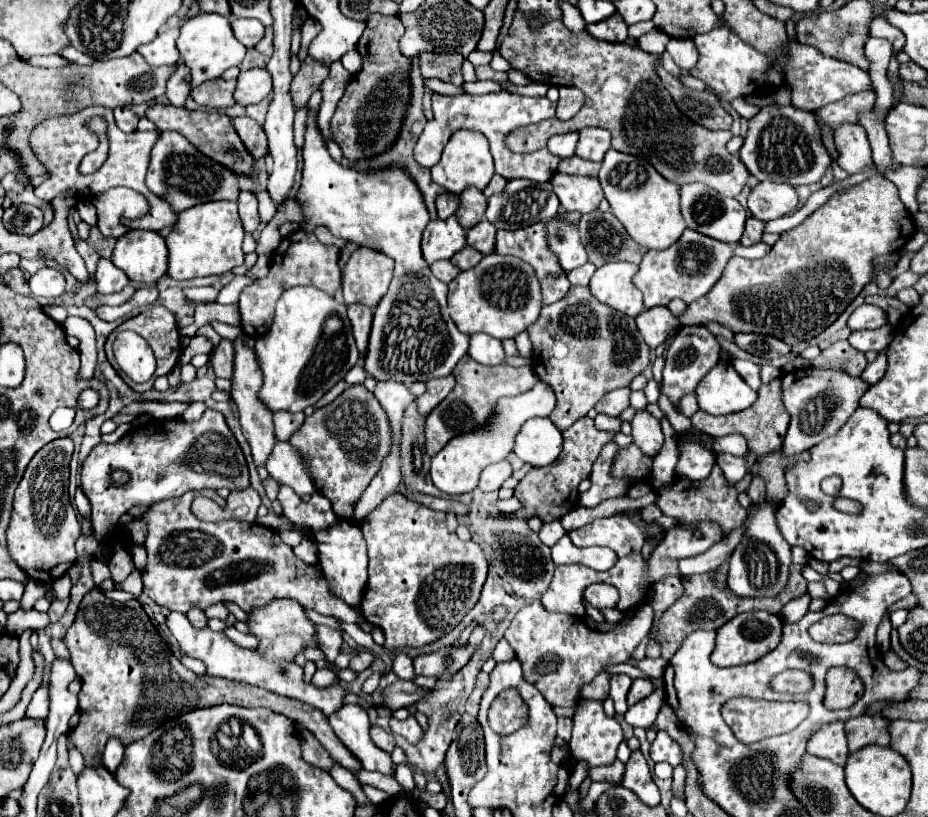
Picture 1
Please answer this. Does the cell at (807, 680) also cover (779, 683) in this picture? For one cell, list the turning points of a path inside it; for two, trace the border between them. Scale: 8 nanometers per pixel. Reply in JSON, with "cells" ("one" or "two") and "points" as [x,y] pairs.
{"cells":"one","points":[[794,686]]}

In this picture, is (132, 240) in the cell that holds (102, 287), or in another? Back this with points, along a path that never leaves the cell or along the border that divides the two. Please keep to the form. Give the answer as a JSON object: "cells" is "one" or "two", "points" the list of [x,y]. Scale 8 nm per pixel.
{"cells":"two","points":[[110,257],[111,261],[117,267],[119,267],[119,269],[122,269],[125,272],[125,275],[127,275],[127,277],[130,279],[130,282]]}

